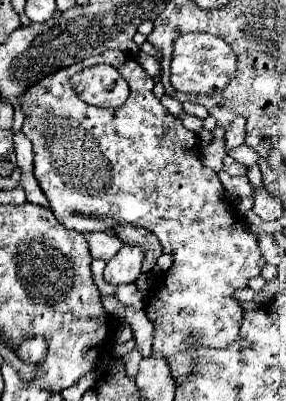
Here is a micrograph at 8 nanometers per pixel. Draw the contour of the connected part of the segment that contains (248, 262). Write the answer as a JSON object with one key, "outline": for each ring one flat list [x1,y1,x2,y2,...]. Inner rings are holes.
{"outline":[[106,51,96,57,88,57,64,71,44,77,20,95,20,107,24,111,22,133,34,147,34,177,50,201,52,213,64,227,88,233,128,223,152,231,164,247,164,253,174,253,174,263,160,283,158,299,146,311,156,327,154,353,168,359,172,377,178,385,192,371,192,357,188,351,192,341,218,349,236,339,242,307,232,293,246,287,248,279,260,275,260,269,266,263,258,247,258,237,244,229,242,221,222,199,222,183,218,175,204,167,196,155,196,133,188,131,180,117,168,113,168,109,154,97,152,87,154,79,138,65,138,61,122,51],[100,61,116,67,130,85,130,95,118,109,92,107,84,103,70,85,70,77,74,73]]}

